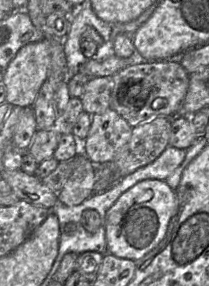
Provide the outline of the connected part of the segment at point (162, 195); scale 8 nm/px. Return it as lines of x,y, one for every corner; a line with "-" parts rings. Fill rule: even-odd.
144,180
124,192
106,213
108,253
137,261
165,237
177,208
177,195
164,180

